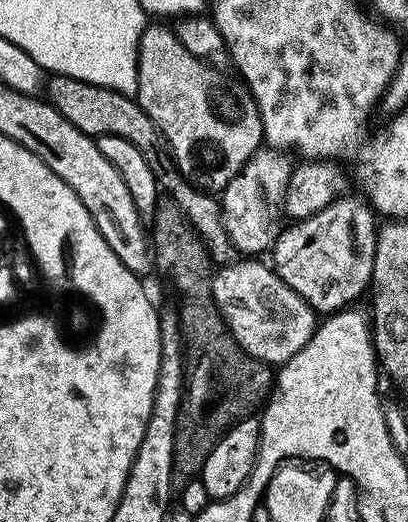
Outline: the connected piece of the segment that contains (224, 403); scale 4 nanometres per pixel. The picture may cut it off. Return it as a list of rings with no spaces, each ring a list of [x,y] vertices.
[[[160,197],[155,206],[153,221],[149,226],[149,242],[153,247],[153,262],[156,267],[167,273],[169,281],[175,285],[175,294],[179,297],[177,313],[179,328],[183,332],[185,343],[185,401],[181,407],[181,421],[175,429],[175,447],[173,448],[173,468],[171,469],[171,488],[178,492],[185,488],[195,478],[203,473],[205,460],[209,460],[209,452],[218,444],[219,439],[237,423],[258,415],[261,407],[270,399],[273,389],[273,370],[266,362],[257,360],[237,344],[231,335],[230,328],[225,324],[217,304],[213,300],[211,280],[213,277],[213,263],[207,246],[199,239],[195,229],[189,224],[186,214],[177,208],[177,204],[170,198]]]

